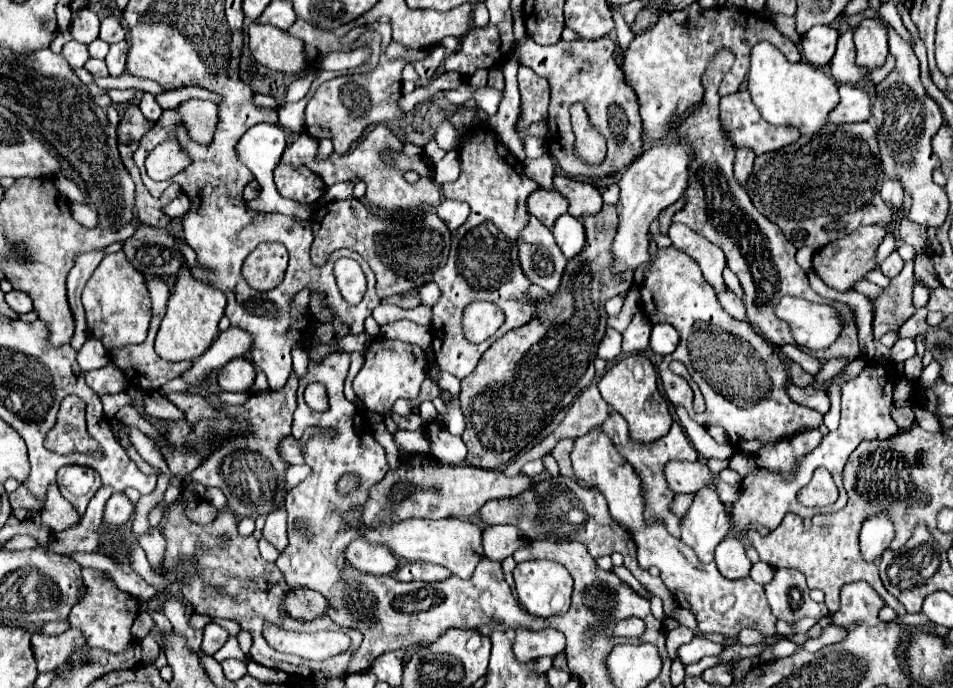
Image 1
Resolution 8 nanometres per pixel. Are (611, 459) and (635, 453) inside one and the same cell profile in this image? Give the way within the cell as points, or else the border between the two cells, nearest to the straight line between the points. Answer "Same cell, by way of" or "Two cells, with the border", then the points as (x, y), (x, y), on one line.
Two cells, with the border (605, 433), (611, 436), (612, 442), (619, 449), (620, 454), (623, 454), (624, 458), (634, 466), (636, 472), (639, 472), (640, 478), (643, 480)

